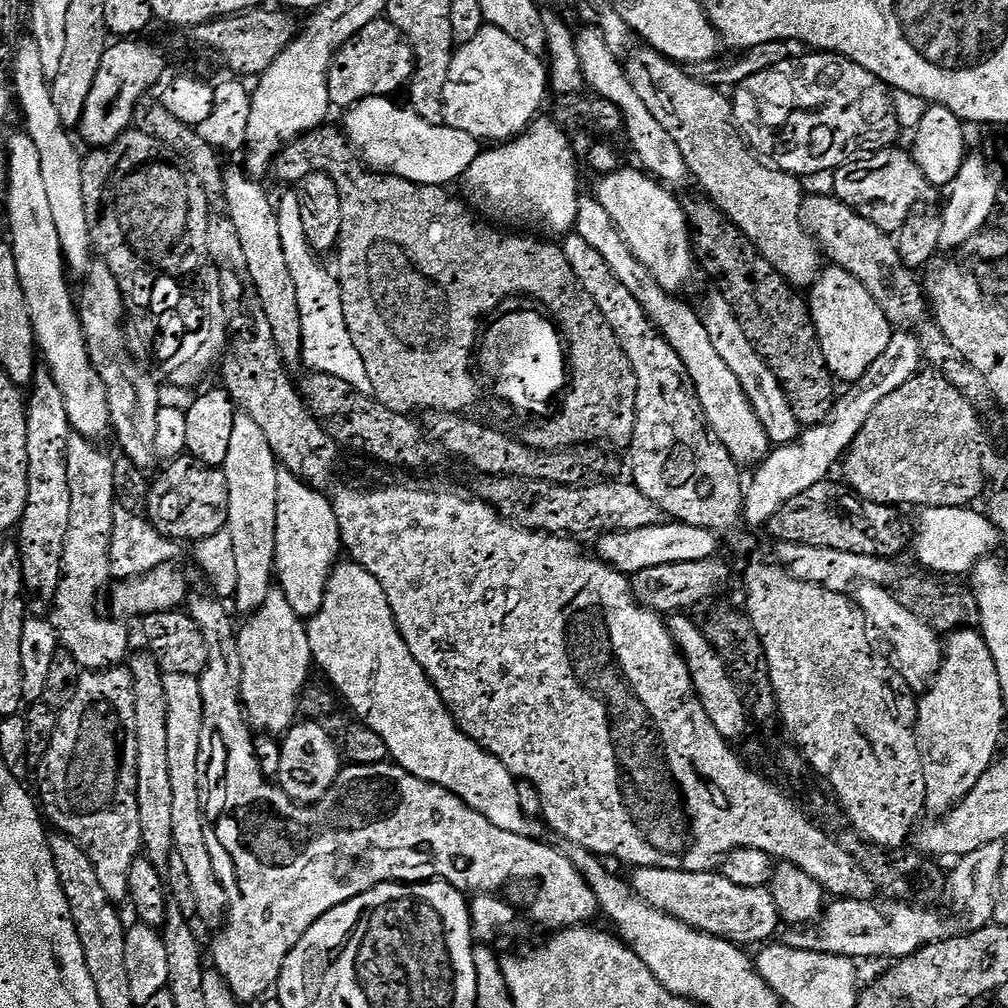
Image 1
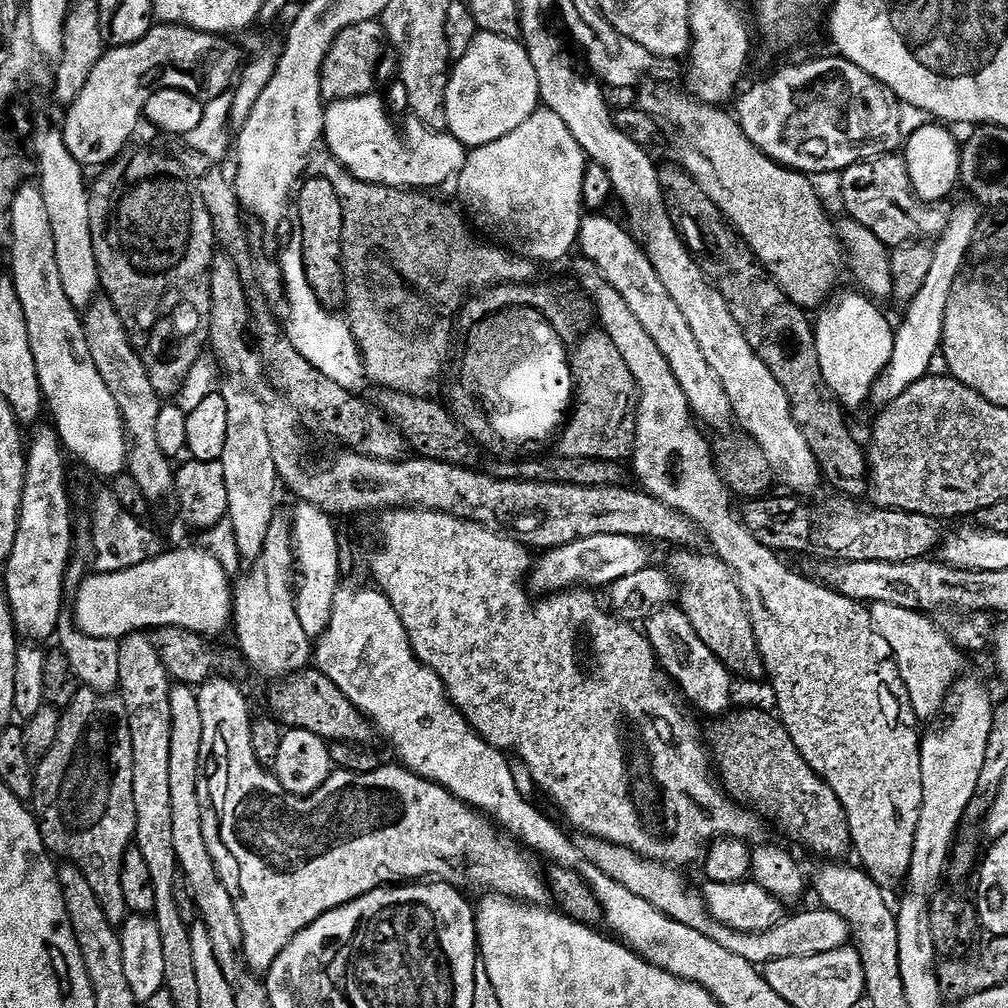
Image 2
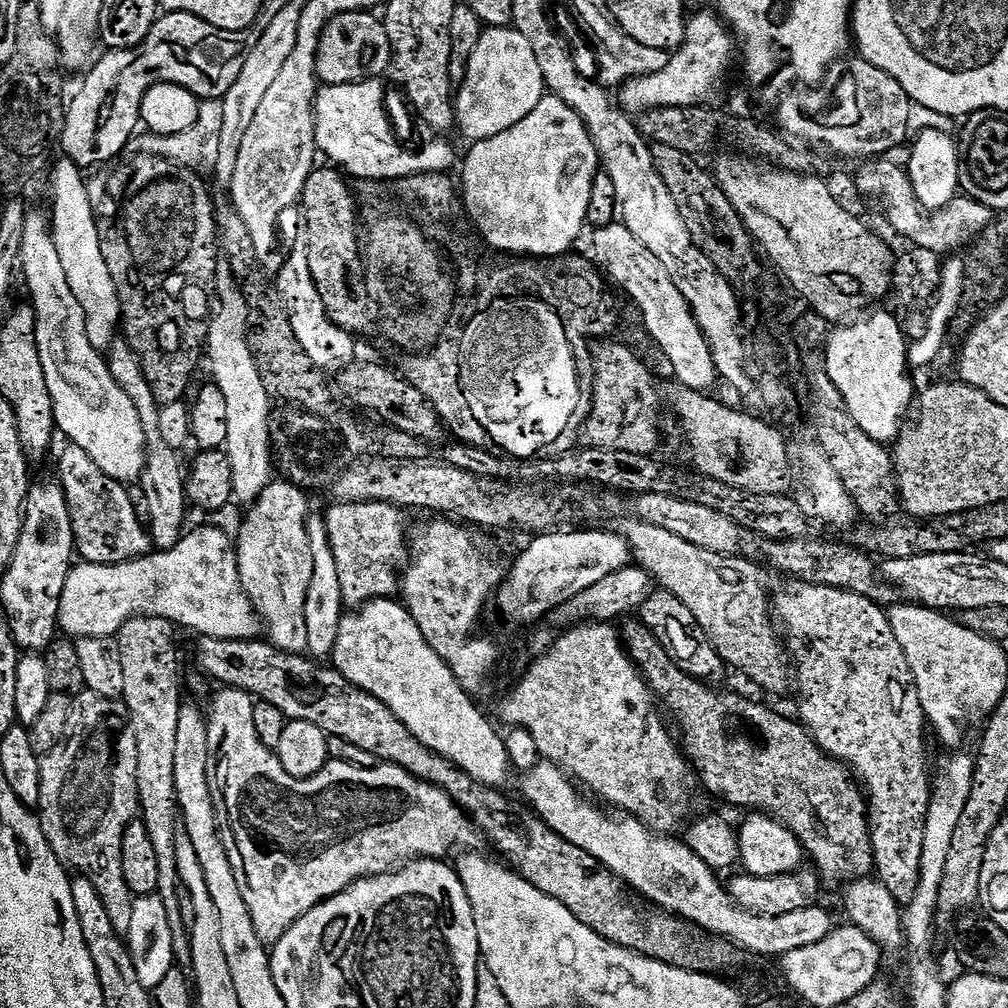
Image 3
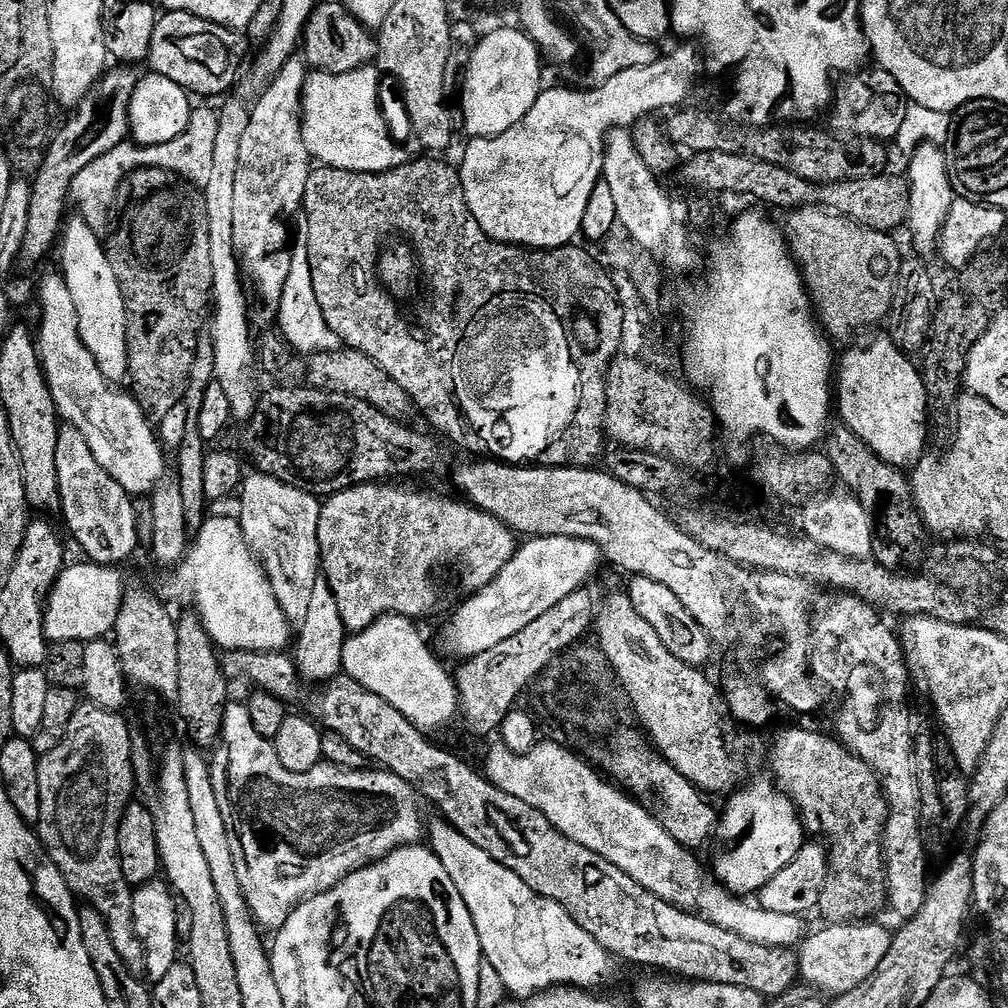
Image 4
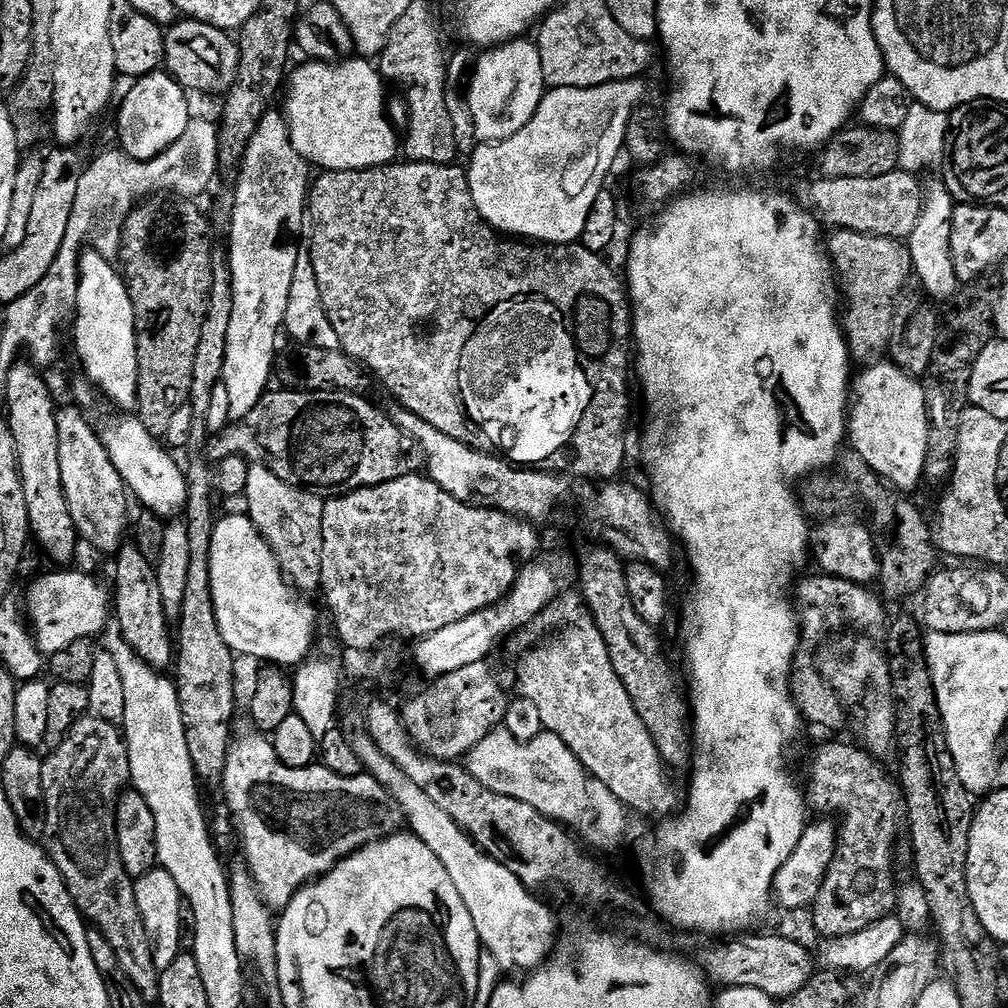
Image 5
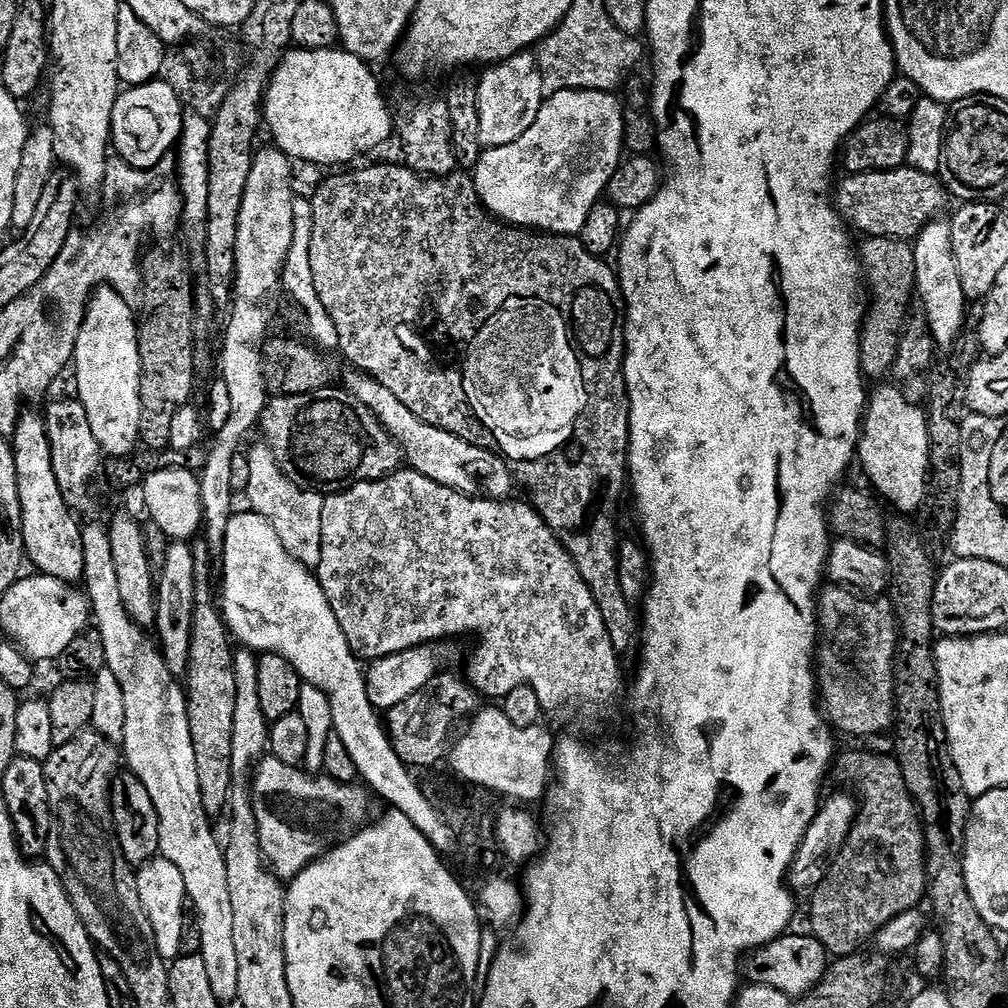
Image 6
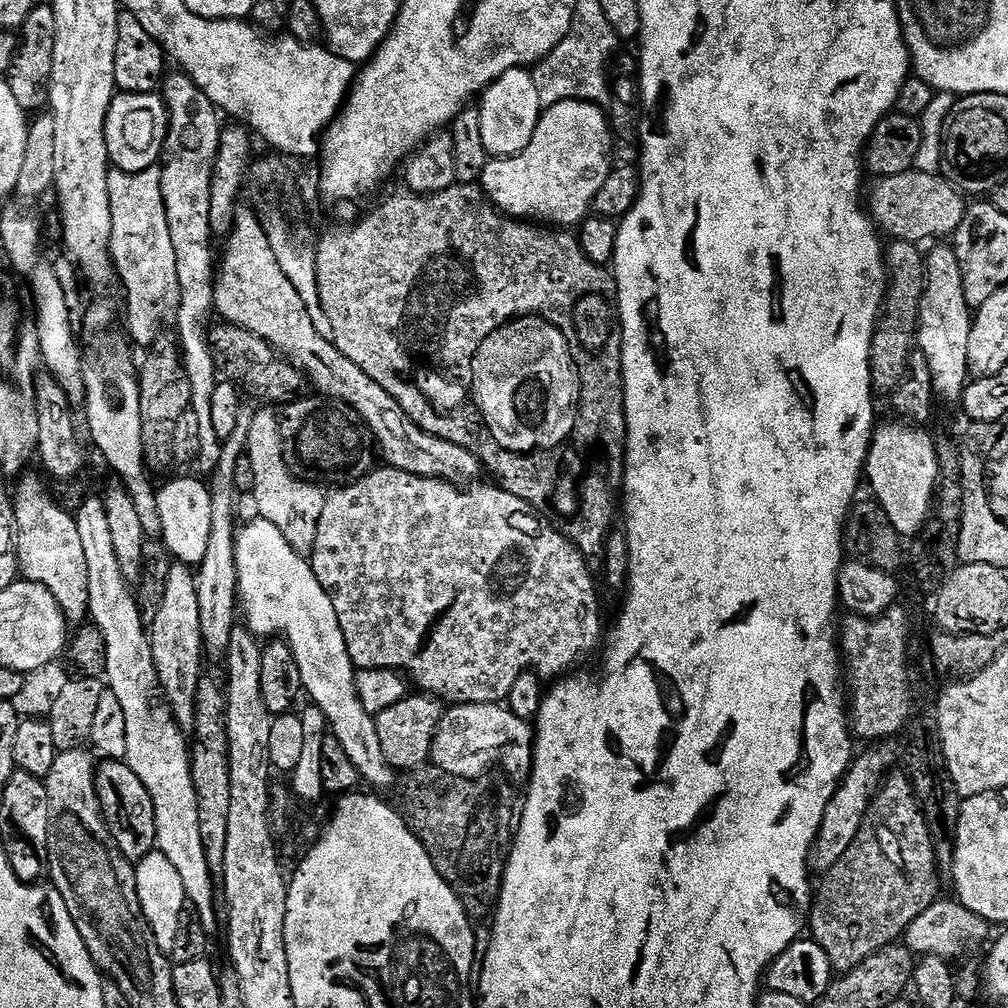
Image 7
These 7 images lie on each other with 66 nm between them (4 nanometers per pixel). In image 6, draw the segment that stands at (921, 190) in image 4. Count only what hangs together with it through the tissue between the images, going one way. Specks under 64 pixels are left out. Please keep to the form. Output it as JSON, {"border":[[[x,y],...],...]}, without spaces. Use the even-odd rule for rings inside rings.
{"border":[[[944,218],[930,221],[917,234],[912,253],[916,262],[918,304],[920,300],[921,306],[924,307],[921,308],[922,315],[928,319],[928,325],[937,345],[955,345],[966,328],[964,319],[968,316],[970,297],[964,293],[958,262],[954,258],[951,223]]]}

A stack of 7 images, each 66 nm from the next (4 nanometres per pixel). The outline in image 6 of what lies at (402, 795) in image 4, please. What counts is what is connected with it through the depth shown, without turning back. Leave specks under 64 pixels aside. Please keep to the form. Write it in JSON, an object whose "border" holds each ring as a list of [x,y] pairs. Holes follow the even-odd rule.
{"border":[[[271,754],[256,765],[252,778],[250,795],[260,849],[268,867],[281,881],[295,880],[303,868],[309,868],[341,840],[360,831],[373,819],[373,793],[359,783],[340,784],[326,774],[313,774],[303,767],[278,762]]]}

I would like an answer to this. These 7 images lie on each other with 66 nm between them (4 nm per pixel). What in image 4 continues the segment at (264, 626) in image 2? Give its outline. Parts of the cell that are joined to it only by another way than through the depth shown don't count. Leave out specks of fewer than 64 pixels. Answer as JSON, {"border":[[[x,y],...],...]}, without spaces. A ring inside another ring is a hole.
{"border":[[[245,475],[242,481],[242,491],[238,496],[242,502],[240,529],[252,555],[260,561],[268,575],[274,598],[286,614],[289,625],[299,626],[306,618],[314,586],[322,579],[318,542],[322,500],[273,476],[255,475]]]}

